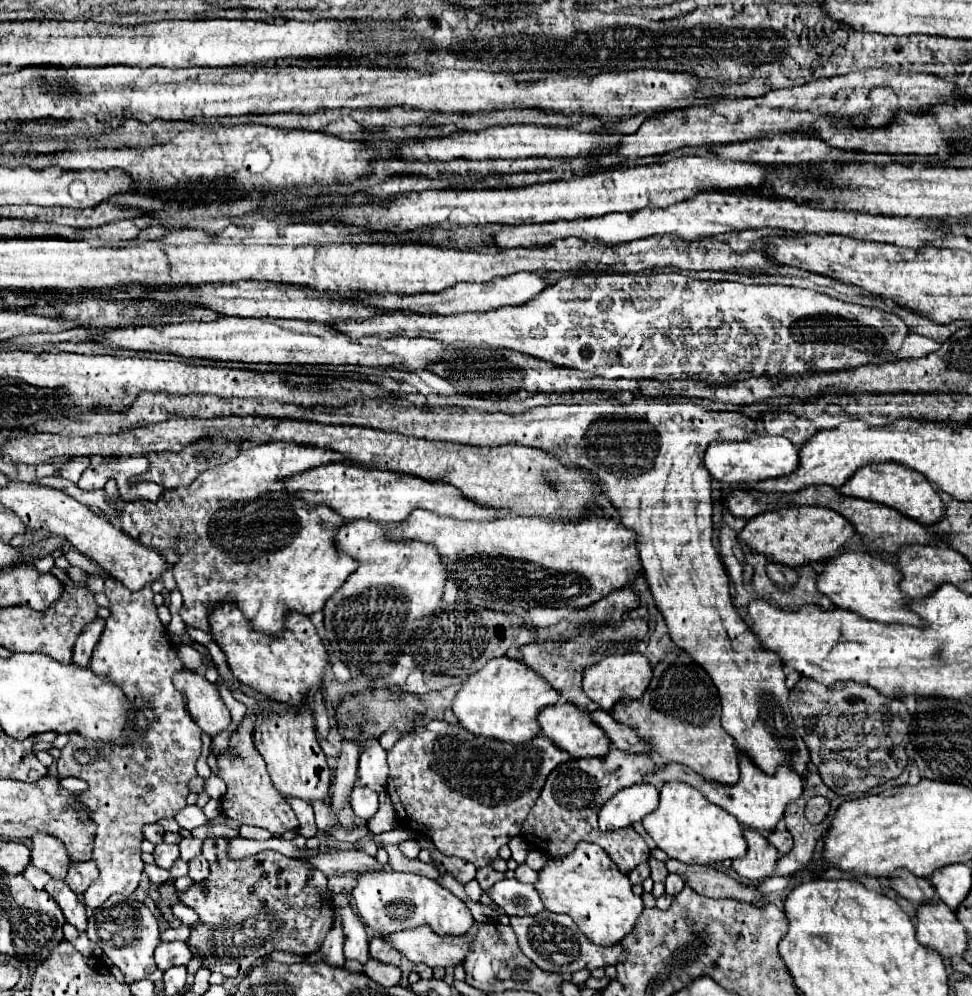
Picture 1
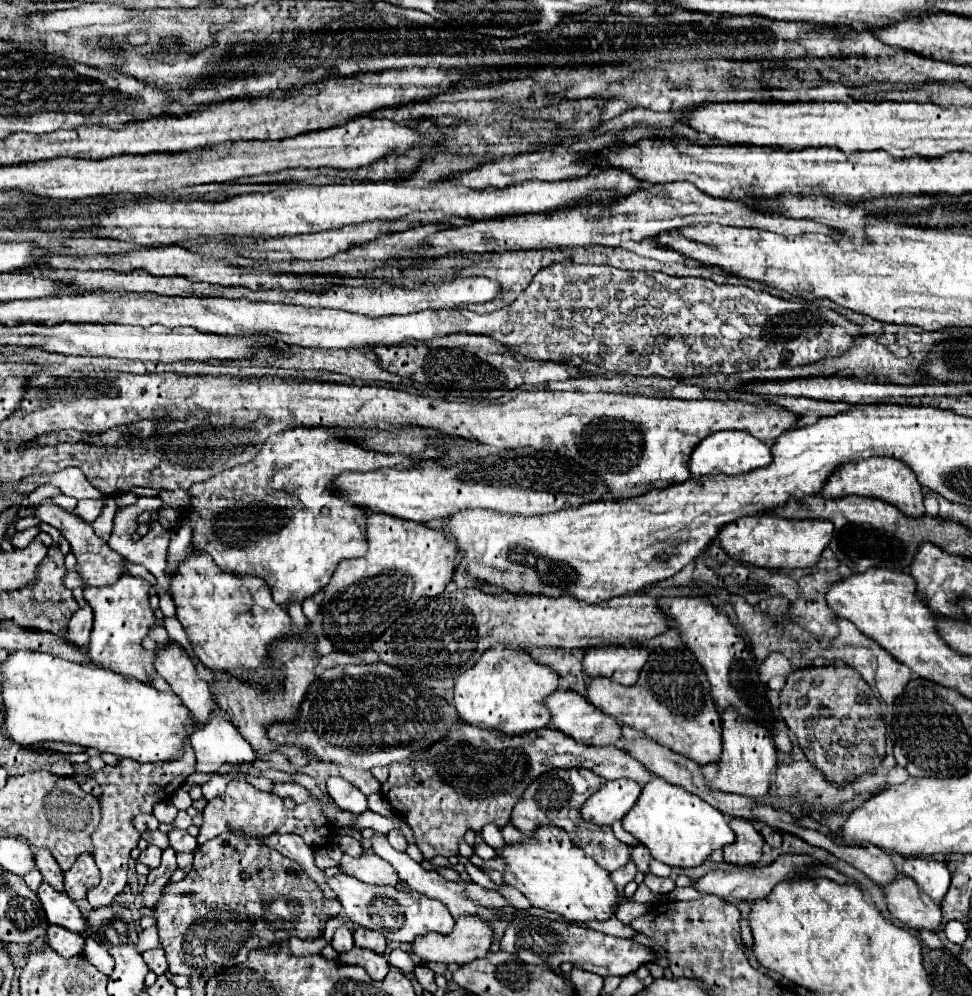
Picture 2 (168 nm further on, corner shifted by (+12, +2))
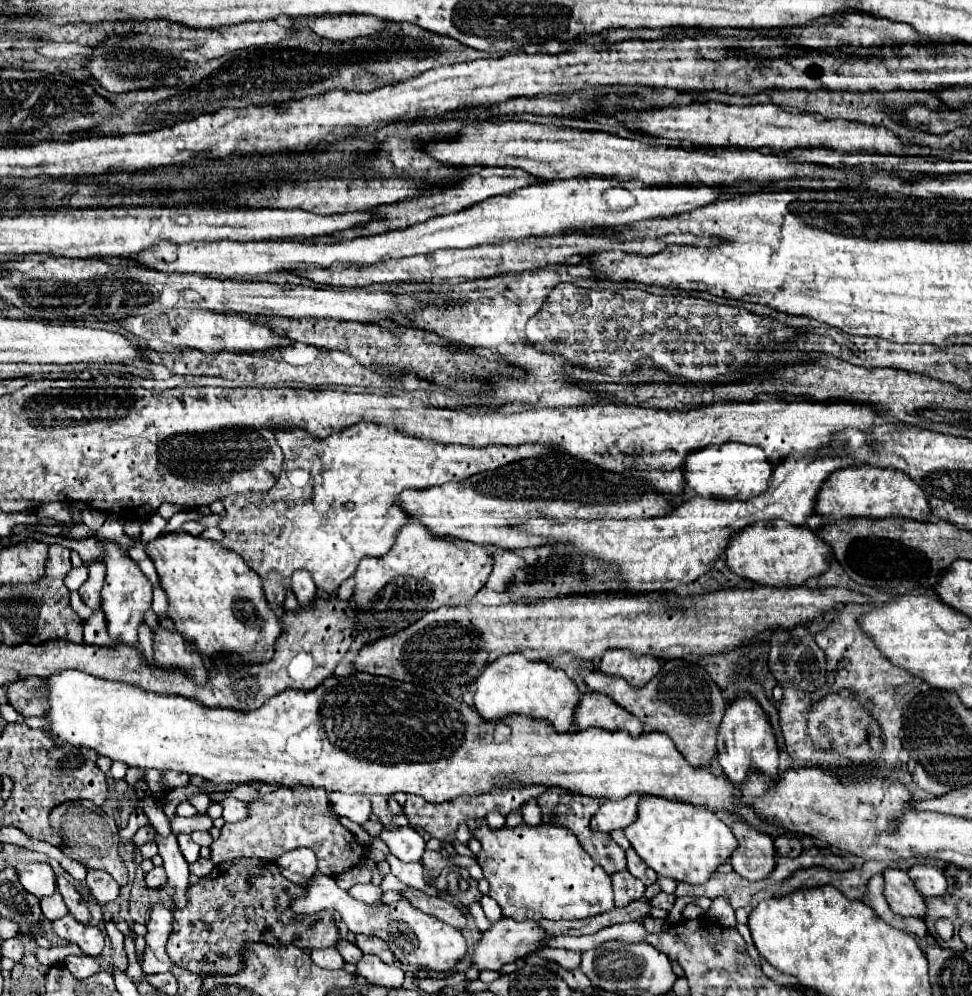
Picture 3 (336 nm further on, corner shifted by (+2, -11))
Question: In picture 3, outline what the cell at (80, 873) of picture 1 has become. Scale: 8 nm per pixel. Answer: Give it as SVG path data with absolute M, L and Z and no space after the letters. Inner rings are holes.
M89 871L85 883L97 905L107 905L119 897L119 883L107 871Z

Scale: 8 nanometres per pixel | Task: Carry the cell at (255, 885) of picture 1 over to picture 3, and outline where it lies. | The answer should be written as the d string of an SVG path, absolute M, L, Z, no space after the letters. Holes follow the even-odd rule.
M237 857L233 861L225 861L213 867L213 871L199 879L197 885L189 887L189 903L185 909L175 911L175 921L179 925L177 933L171 933L169 941L167 941L167 953L171 957L171 961L181 967L187 969L199 977L207 977L207 975L235 975L243 969L243 949L247 943L255 943L255 941L271 941L273 945L279 943L291 943L297 945L299 949L327 949L327 947L335 947L341 939L347 939L347 925L341 921L339 913L335 911L317 911L313 915L301 915L295 913L291 909L291 901L303 897L307 891L303 889L303 885L291 883L289 879L285 879L277 867L277 863L273 861L263 861L257 857Z

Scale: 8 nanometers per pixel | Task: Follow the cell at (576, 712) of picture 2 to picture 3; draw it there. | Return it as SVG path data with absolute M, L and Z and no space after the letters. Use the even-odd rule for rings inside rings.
M587 691L575 709L573 729L585 731L589 727L599 727L605 731L627 731L631 737L639 737L643 733L643 725L613 699Z

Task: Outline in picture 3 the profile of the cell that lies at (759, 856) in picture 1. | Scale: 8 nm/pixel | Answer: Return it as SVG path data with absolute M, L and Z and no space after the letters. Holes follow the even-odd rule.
M733 823L733 835L739 841L739 847L731 855L733 869L749 881L759 881L769 877L775 867L775 847L773 837L755 833L749 825Z

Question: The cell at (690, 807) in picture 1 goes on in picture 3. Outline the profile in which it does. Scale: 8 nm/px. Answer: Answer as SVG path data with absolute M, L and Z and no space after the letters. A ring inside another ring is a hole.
M653 795L641 797L637 819L625 829L625 837L631 841L631 847L637 851L637 855L657 875L693 885L705 883L739 847L731 829L707 807Z

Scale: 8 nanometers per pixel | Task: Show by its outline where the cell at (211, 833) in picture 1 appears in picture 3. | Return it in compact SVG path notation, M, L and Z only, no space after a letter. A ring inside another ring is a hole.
M339 941L339 943L337 943L337 951L341 953L341 957L343 957L347 963L353 963L353 965L363 957L361 949L359 949L355 943L349 943L349 941Z

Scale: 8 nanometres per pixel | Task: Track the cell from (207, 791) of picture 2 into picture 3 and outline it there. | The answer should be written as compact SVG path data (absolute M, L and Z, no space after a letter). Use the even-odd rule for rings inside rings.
M227 797L221 801L221 807L223 807L223 819L229 821L229 823L235 823L235 821L241 821L245 815L247 815L247 803L245 801L239 801L235 797Z

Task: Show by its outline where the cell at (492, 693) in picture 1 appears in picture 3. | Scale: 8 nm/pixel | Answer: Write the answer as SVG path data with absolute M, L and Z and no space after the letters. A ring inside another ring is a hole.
M519 653L501 655L477 679L475 709L485 721L499 721L507 715L525 715L531 719L545 719L557 733L565 733L573 725L573 709L579 703L575 683L545 661L529 661Z

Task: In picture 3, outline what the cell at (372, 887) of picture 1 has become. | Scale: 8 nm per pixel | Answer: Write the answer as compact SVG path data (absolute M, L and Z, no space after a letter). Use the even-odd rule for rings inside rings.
M317 873L315 879L307 885L307 897L301 897L299 901L293 901L291 907L295 913L315 913L319 909L333 909L339 911L343 921L353 933L365 933L381 937L399 963L403 965L419 965L423 969L433 971L449 971L463 955L467 953L467 943L459 929L443 923L441 919L435 919L431 915L423 915L417 909L411 909L407 901L395 901L395 903L365 903L355 897L351 897L347 891L343 891L335 879Z

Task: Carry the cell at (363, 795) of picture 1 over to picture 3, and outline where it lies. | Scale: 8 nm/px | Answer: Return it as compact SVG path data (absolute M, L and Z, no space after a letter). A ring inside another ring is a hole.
M331 791L329 793L331 807L337 815L343 815L359 825L365 825L371 815L371 803L367 795L359 793L341 793L341 791Z

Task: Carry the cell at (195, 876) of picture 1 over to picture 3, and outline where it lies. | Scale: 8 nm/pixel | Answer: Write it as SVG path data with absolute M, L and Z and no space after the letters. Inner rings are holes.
M199 859L199 861L195 861L193 865L189 865L189 871L191 871L193 875L197 875L197 877L205 877L211 869L213 869L213 863L211 863L209 859Z

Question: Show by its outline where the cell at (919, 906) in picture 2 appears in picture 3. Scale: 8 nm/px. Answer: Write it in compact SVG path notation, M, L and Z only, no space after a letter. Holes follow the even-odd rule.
M885 869L885 897L893 913L901 917L925 919L927 905L923 895L917 891L915 883L901 869Z

